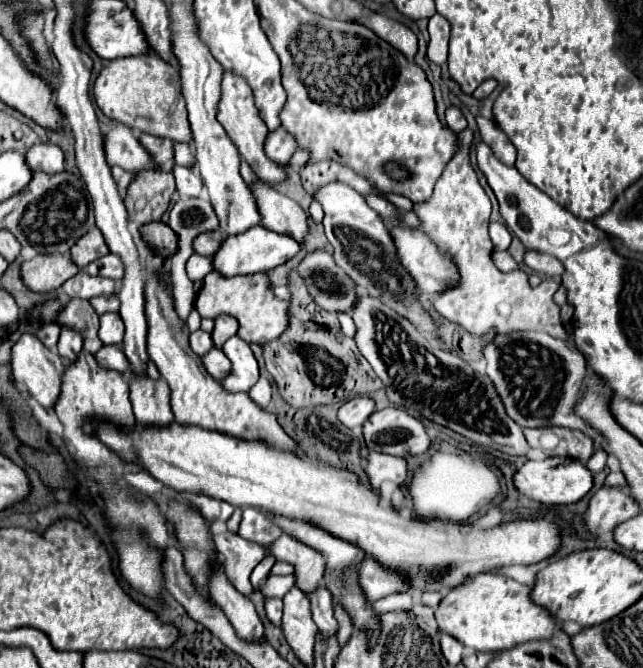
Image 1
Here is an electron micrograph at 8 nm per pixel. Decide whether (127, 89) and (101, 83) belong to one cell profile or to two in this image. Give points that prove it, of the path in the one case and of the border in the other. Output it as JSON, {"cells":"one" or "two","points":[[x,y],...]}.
{"cells":"one","points":[[123,96],[99,87]]}

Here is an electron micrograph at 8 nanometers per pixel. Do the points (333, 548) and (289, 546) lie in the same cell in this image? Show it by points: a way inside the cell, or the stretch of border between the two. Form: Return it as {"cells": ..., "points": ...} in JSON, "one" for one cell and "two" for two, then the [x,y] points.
{"cells":"two","points":[[284,532],[290,533],[295,539],[320,551],[326,559],[325,568]]}

